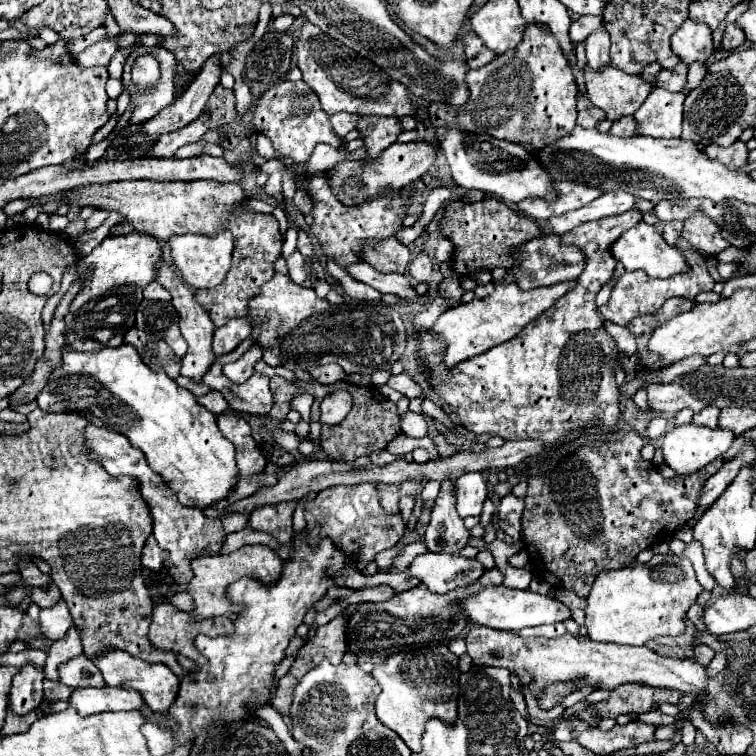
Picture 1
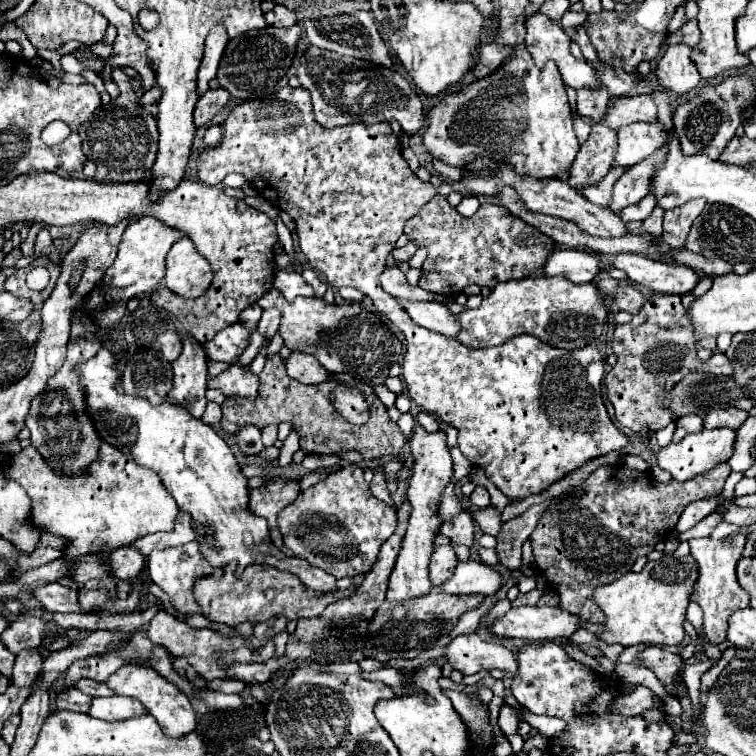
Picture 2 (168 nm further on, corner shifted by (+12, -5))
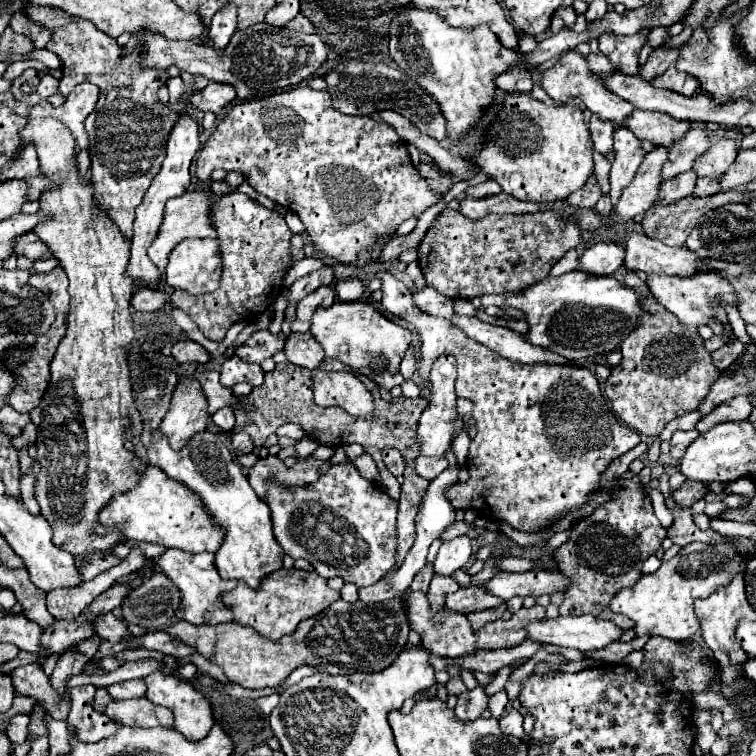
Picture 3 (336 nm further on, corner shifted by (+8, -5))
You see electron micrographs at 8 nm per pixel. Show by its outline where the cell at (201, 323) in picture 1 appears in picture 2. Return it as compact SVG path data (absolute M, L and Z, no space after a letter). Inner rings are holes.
M184 338L184 350L178 360L172 362L174 370L174 386L168 392L168 398L172 404L178 404L186 408L194 418L200 418L204 414L204 408L208 404L206 400L206 356L202 344L198 344L194 338Z

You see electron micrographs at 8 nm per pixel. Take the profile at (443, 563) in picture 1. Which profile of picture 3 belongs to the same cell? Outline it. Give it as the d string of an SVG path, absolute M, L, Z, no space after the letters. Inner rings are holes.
M496 570L496 574L482 584L484 590L508 602L512 596L540 596L552 592L564 592L568 588L568 578L560 572L546 572L546 570L530 570L530 572L504 572Z

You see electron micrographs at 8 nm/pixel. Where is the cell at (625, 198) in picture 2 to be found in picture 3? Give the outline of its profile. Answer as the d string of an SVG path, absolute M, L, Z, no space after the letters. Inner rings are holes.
M702 128L688 130L682 138L674 140L674 144L666 148L668 160L660 172L660 178L670 180L670 178L690 170L696 156L700 156L700 152L704 152L704 148L708 148L708 144L710 144L708 134Z

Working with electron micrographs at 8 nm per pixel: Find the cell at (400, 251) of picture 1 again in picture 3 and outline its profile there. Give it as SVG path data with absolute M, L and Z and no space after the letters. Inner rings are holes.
M426 286L426 288L414 288L412 290L412 300L416 304L416 308L420 308L426 314L432 316L442 316L448 318L452 316L452 298L442 296L440 292L436 292L436 288Z

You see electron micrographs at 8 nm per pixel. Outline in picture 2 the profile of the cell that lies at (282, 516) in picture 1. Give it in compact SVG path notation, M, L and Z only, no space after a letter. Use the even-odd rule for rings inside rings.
M266 478L266 484L250 490L250 512L268 520L268 526L276 528L278 512L292 504L300 494L300 484L294 478Z

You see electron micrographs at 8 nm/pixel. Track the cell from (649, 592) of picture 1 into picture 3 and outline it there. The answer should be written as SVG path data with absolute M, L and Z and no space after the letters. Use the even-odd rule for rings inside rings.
M692 542L678 556L662 562L654 574L644 574L632 588L620 590L612 598L610 610L628 616L634 622L636 636L662 636L674 642L692 640L700 626L694 614L694 600L708 598L720 584L728 584L736 572L744 572L746 560L748 556L738 554L730 544Z

